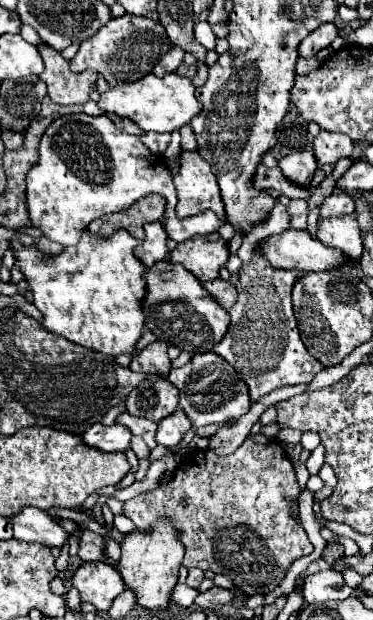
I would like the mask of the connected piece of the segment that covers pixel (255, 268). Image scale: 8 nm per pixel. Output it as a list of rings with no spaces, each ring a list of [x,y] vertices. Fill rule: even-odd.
[[[254,253],[252,261],[240,267],[238,299],[228,311],[230,325],[222,341],[216,343],[214,353],[224,357],[248,383],[252,401],[284,385],[310,383],[322,369],[322,363],[306,351],[292,313],[290,293],[298,277],[298,271],[274,269],[260,253]]]

